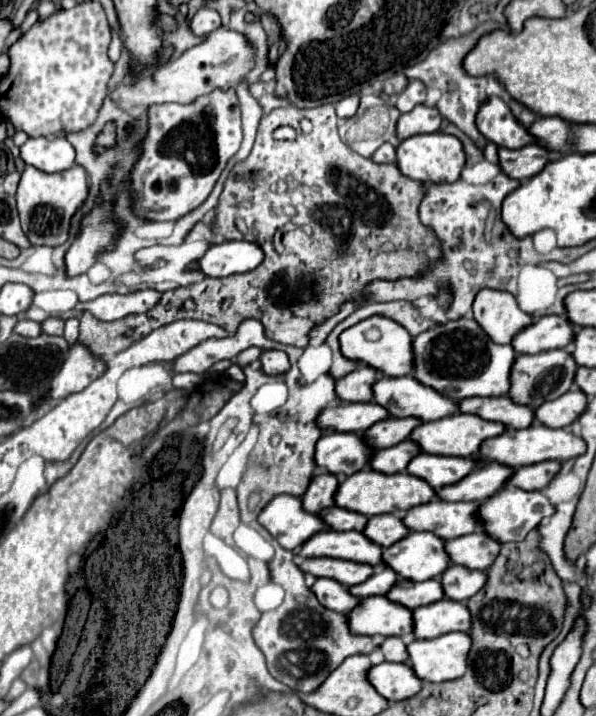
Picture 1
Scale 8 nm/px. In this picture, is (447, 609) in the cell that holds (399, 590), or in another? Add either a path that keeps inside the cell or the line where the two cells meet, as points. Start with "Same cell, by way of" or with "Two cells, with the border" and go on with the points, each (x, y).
Two cells, with the border (413, 611), (417, 608), (420, 608), (421, 606), (428, 606), (429, 604), (433, 604), (433, 602), (438, 602), (439, 600), (442, 600), (445, 597)

